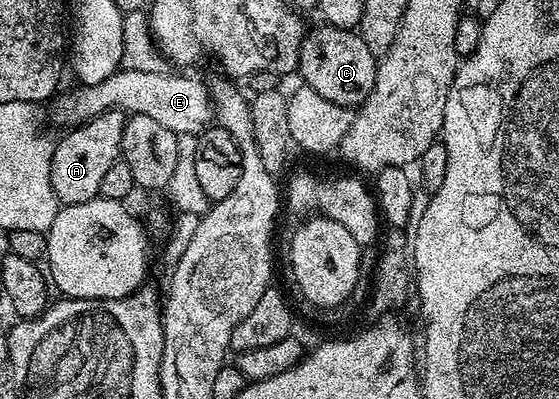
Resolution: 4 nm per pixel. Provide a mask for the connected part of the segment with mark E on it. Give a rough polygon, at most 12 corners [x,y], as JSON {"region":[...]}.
{"region":[[115,70],[55,97],[62,128],[115,108],[173,134],[212,122],[207,83],[156,70]]}

